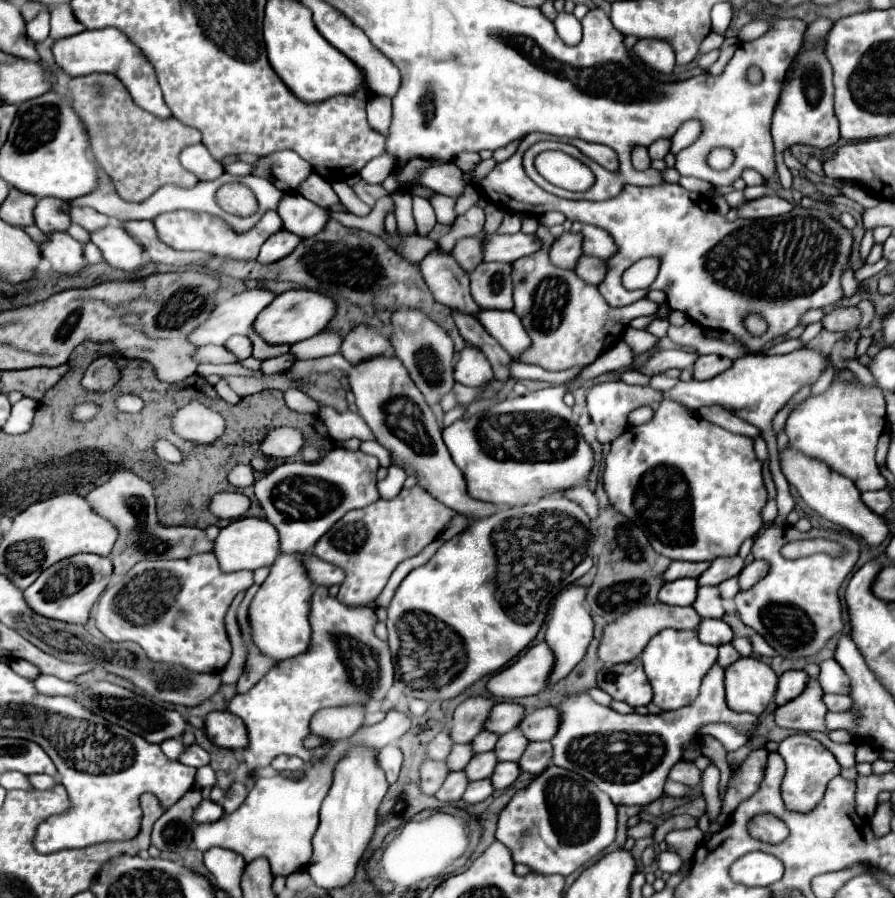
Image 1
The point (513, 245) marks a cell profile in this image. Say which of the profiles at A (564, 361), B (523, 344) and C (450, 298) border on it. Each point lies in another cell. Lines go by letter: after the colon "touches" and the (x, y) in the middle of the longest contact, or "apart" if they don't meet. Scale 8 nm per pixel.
A: touches (526, 256)
B: apart
C: apart

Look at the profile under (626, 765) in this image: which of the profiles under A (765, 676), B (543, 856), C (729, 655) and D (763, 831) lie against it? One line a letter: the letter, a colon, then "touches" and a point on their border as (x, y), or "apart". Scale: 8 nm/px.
A: touches (726, 701)
B: touches (588, 780)
C: touches (720, 665)
D: apart

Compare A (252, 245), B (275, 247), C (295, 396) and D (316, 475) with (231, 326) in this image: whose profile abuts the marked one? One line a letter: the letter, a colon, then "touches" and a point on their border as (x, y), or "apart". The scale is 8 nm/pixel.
A: apart
B: apart
C: apart
D: apart

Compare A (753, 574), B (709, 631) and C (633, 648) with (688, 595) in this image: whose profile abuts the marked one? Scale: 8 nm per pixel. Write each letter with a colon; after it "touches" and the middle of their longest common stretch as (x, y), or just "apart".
A: apart
B: apart
C: touches (673, 605)

